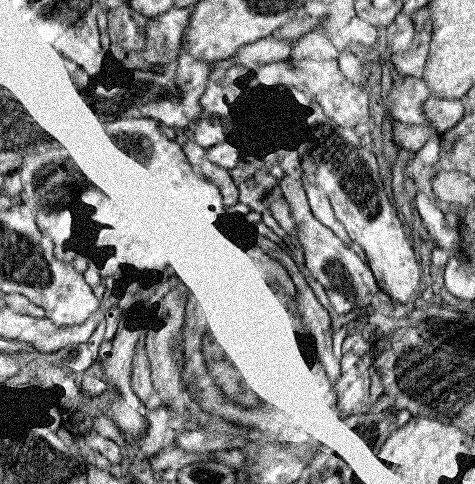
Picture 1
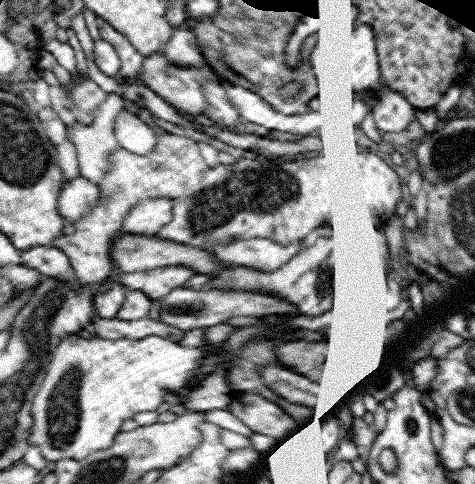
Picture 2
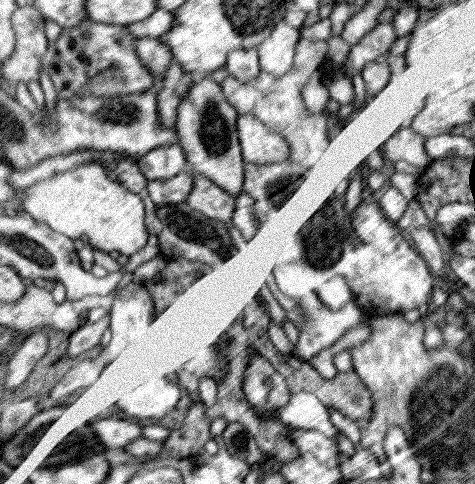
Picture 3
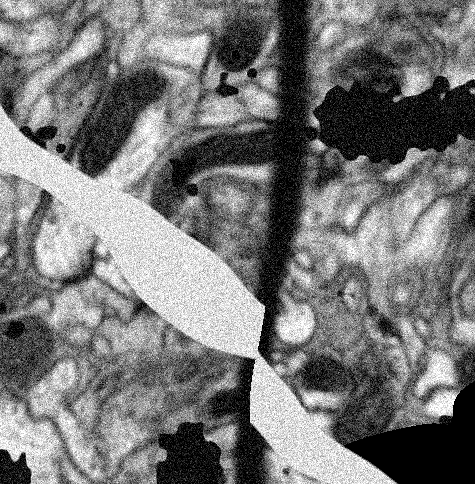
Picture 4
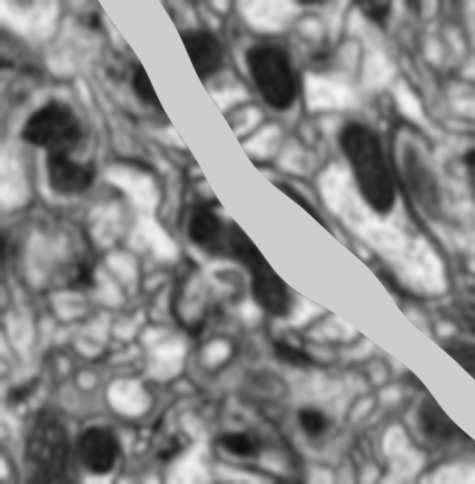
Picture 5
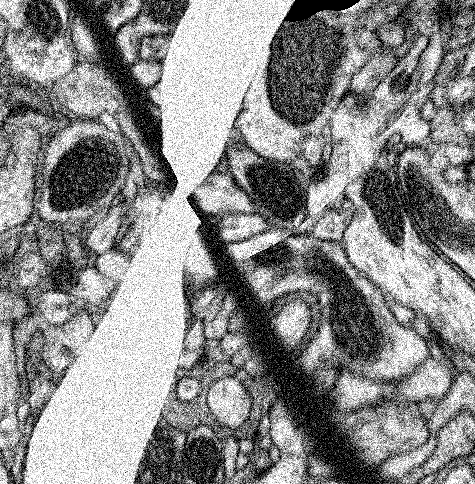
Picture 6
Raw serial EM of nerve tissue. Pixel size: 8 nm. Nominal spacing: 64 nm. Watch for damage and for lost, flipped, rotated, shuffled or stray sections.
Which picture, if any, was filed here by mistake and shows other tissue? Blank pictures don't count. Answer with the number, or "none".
none

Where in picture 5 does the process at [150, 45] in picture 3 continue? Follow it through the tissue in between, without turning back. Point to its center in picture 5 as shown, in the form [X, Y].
[214, 23]

